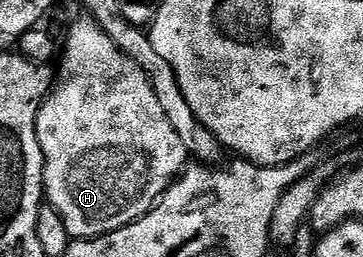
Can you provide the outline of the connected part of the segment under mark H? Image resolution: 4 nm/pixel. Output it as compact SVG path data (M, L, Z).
M82 17L82 19L77 19L70 25L69 32L65 35L65 43L63 39L63 50L60 52L60 59L61 71L59 67L59 75L60 78L62 75L65 80L62 83L60 80L53 90L49 92L37 114L37 140L39 141L39 149L43 153L43 161L45 162L45 168L43 169L43 181L45 182L43 195L47 200L48 206L55 209L55 213L59 215L63 225L67 227L67 233L74 240L98 239L101 235L123 229L127 224L143 218L156 205L162 193L172 185L173 180L181 174L186 166L185 146L183 141L179 141L179 136L175 133L175 129L171 129L171 123L167 121L167 117L163 117L163 109L159 105L159 97L153 92L153 86L149 83L145 70L135 60L128 59L117 48L115 41L111 41L111 37L107 37L107 33L103 33L103 29L94 19Z

